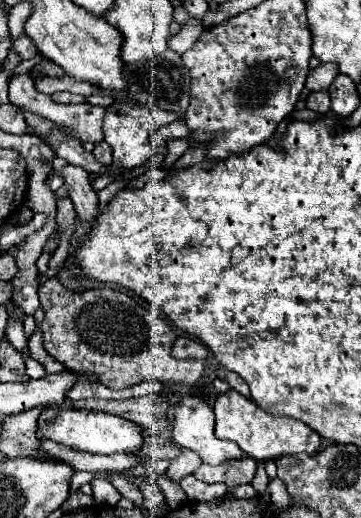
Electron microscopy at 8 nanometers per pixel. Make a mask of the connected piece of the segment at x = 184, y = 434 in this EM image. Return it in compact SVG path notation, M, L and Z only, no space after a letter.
M194 396L192 398L182 398L182 402L176 408L172 440L178 446L184 446L184 448L196 452L202 458L202 462L210 464L210 466L218 466L218 464L224 464L226 460L234 460L234 458L244 458L246 456L238 448L238 444L226 442L226 440L218 440L214 436L214 412L202 398L194 398Z

